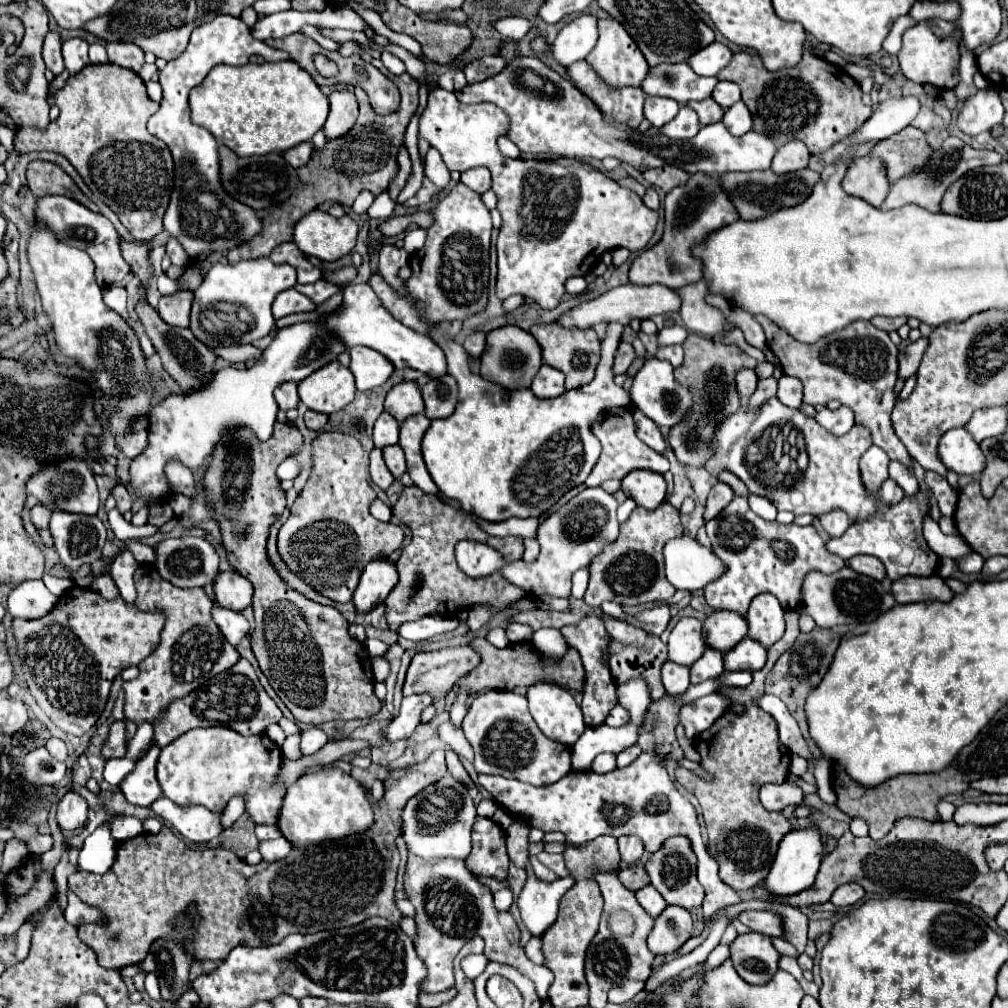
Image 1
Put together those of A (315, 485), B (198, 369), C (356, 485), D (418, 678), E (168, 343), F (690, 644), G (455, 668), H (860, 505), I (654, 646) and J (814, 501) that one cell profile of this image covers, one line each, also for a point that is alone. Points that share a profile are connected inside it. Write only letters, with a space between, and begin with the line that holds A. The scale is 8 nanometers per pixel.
A C
B E
D G
F
H J
I

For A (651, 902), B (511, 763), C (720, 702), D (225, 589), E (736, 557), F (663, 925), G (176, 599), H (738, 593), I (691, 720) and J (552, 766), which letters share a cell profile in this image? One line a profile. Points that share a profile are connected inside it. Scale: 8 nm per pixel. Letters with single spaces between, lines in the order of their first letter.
A
B J
C I
D
E H
F
G

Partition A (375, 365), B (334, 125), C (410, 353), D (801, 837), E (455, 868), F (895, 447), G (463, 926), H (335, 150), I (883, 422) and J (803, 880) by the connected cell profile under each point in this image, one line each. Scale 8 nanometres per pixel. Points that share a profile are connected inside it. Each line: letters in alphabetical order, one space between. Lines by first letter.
A
B
C
D J
E G
F I
H

